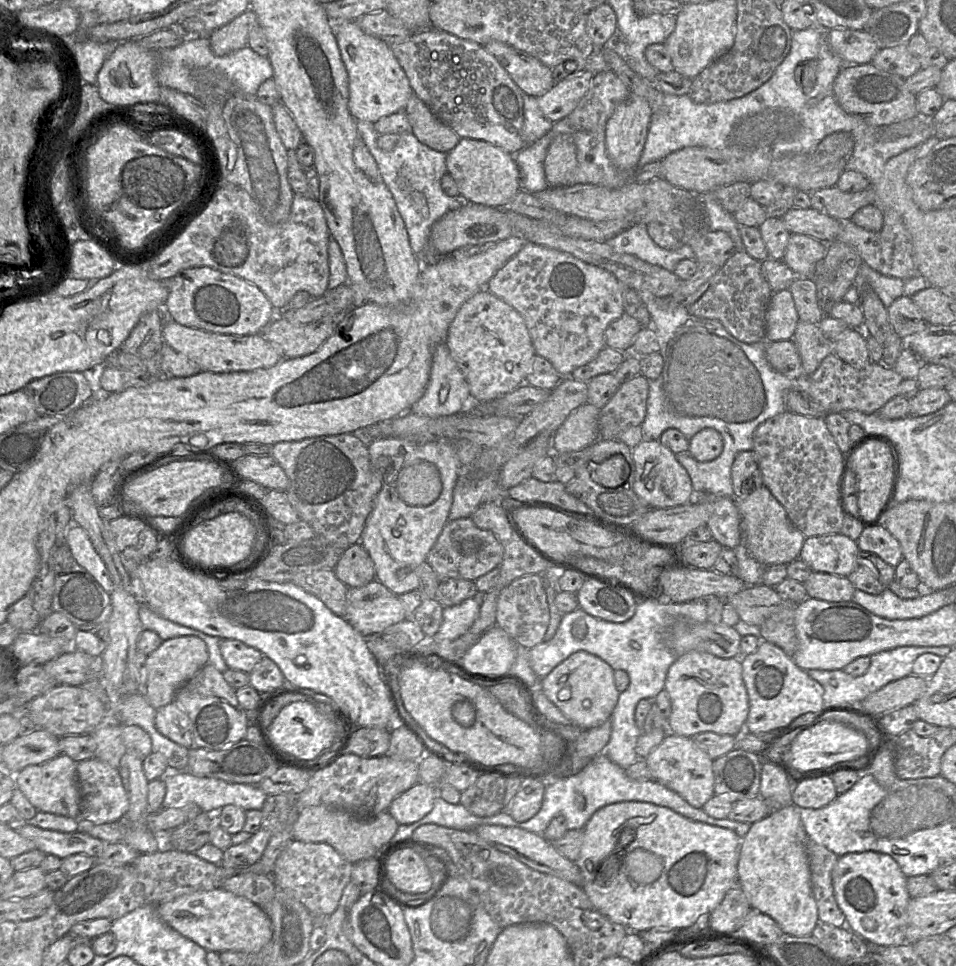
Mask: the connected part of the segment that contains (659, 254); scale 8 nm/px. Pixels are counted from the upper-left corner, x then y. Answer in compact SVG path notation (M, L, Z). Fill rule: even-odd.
M634 224L627 230L606 241L606 243L617 253L633 255L649 264L660 266L670 272L673 272L677 263L683 259L695 260L695 253L687 244L680 244L675 250L666 250L659 247L649 236L645 224Z

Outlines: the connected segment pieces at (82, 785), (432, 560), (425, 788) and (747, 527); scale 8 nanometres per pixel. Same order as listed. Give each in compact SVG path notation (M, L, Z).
M93 757L76 764L76 775L81 795L79 820L99 825L118 822L124 818L130 803L118 769Z
M466 517L445 524L426 562L436 572L440 581L451 578L475 581L497 567L503 554L503 547L495 535L489 530L478 528L470 517Z
M421 782L397 796L388 812L399 825L409 825L426 816L434 807L438 788Z
M761 486L743 500L737 500L737 506L741 519L741 532L745 533L746 547L754 559L762 565L788 565L799 558L799 554L806 537L792 525L784 507L772 495L766 486Z

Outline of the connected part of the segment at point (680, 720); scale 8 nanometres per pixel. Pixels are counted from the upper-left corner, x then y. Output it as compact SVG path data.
M694 650L676 658L668 669L664 685L671 702L671 714L667 719L668 731L690 738L703 732L740 736L745 731L749 701L739 656L740 652L736 658L723 659L707 652Z

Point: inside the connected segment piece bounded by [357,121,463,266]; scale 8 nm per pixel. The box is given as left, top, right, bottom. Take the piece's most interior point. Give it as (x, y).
(412, 171)

